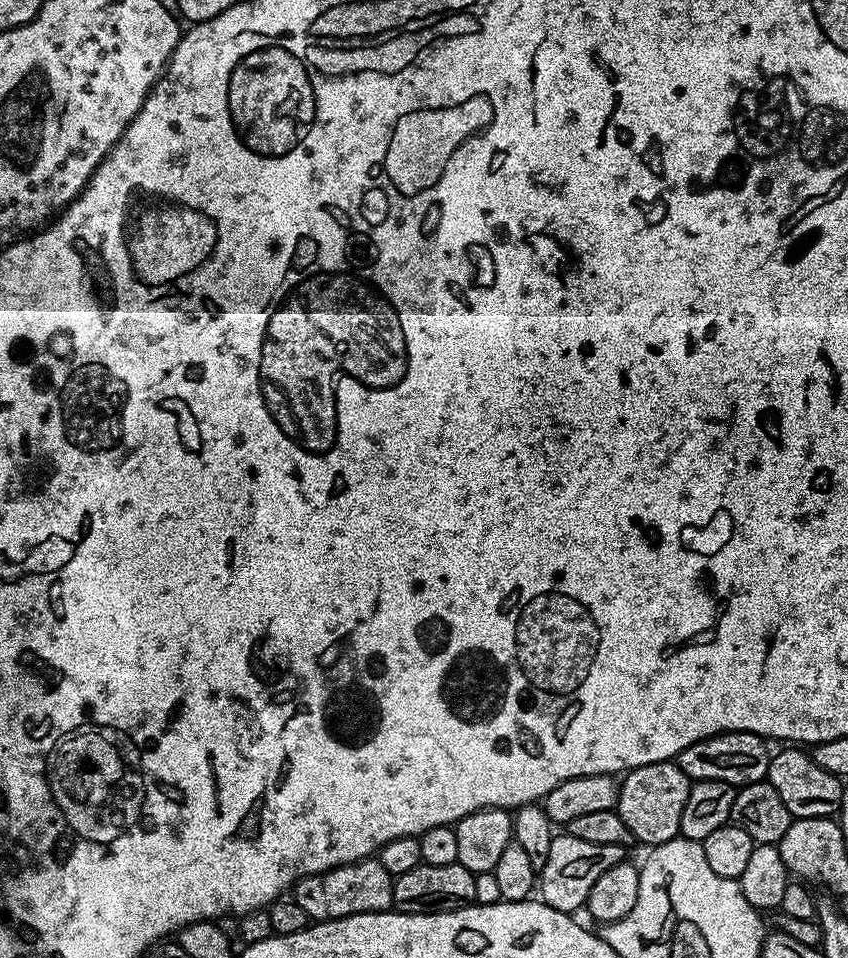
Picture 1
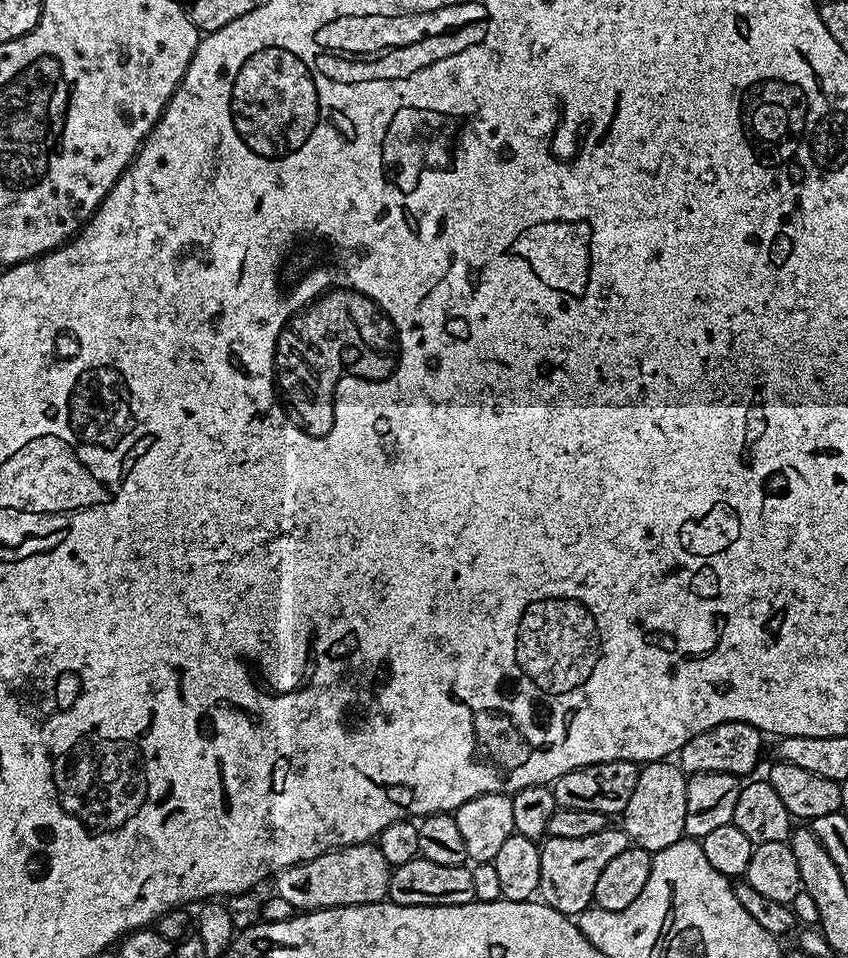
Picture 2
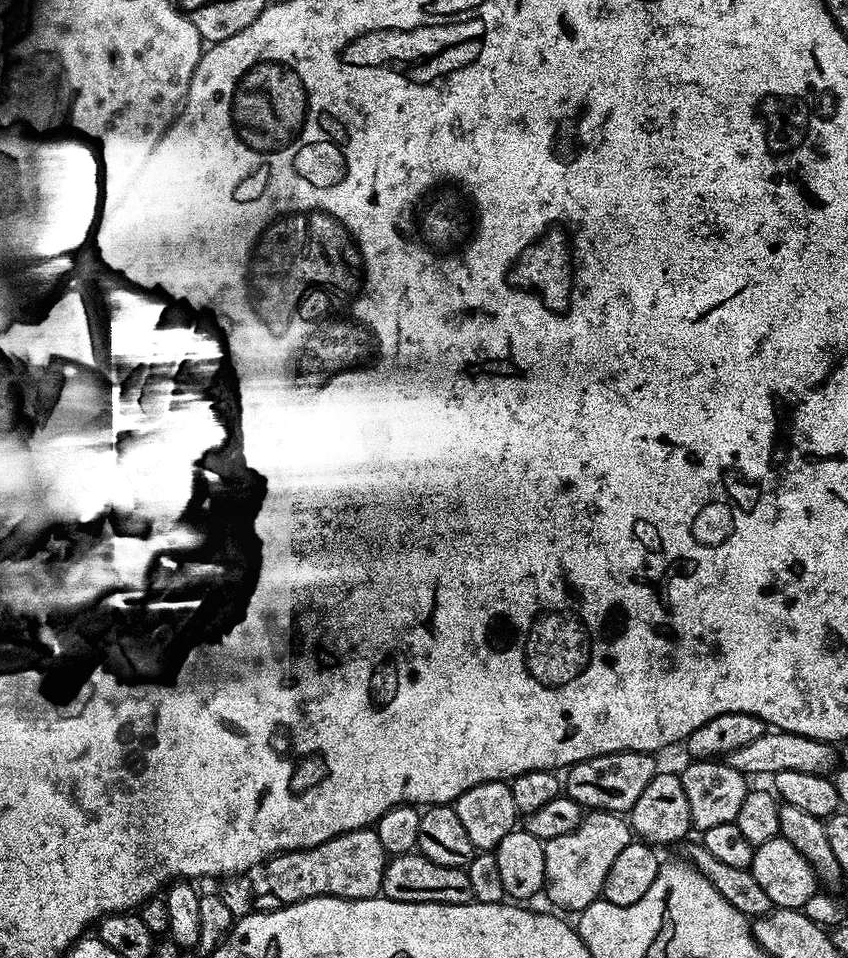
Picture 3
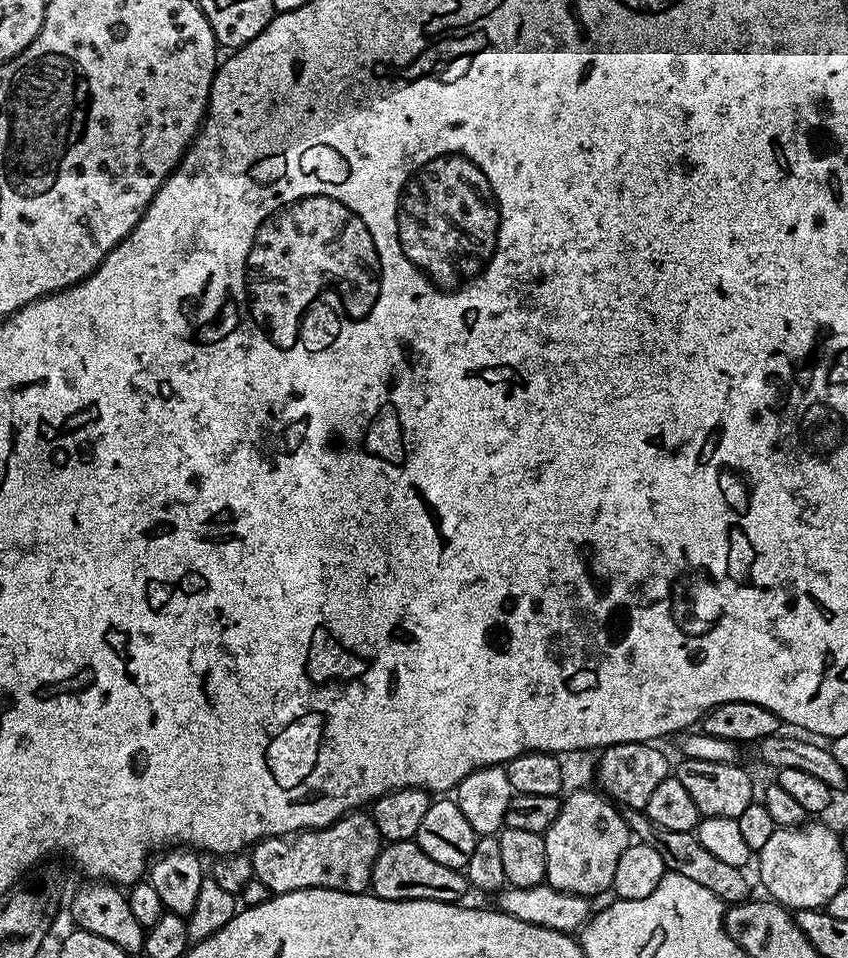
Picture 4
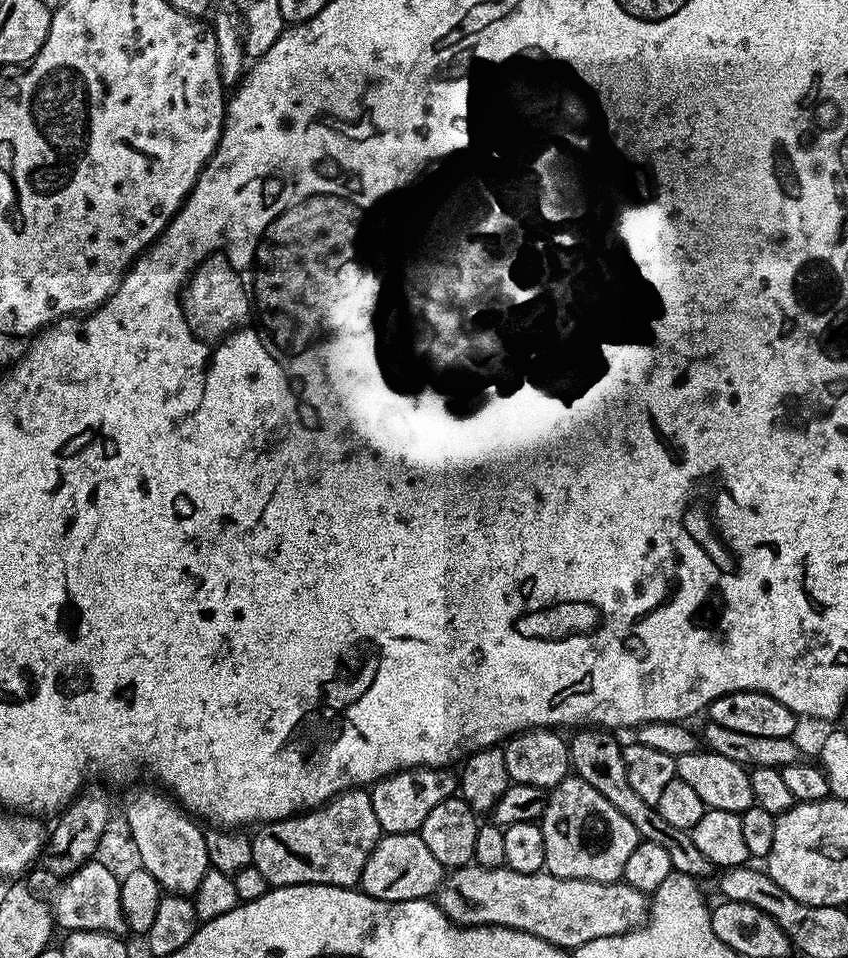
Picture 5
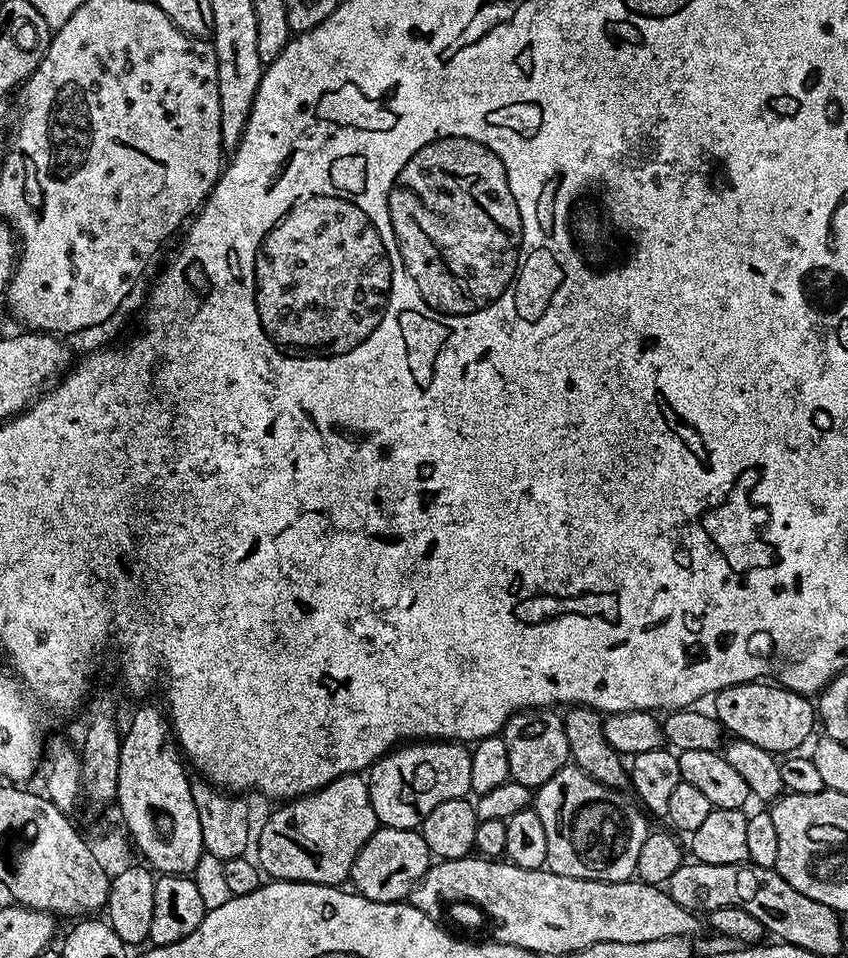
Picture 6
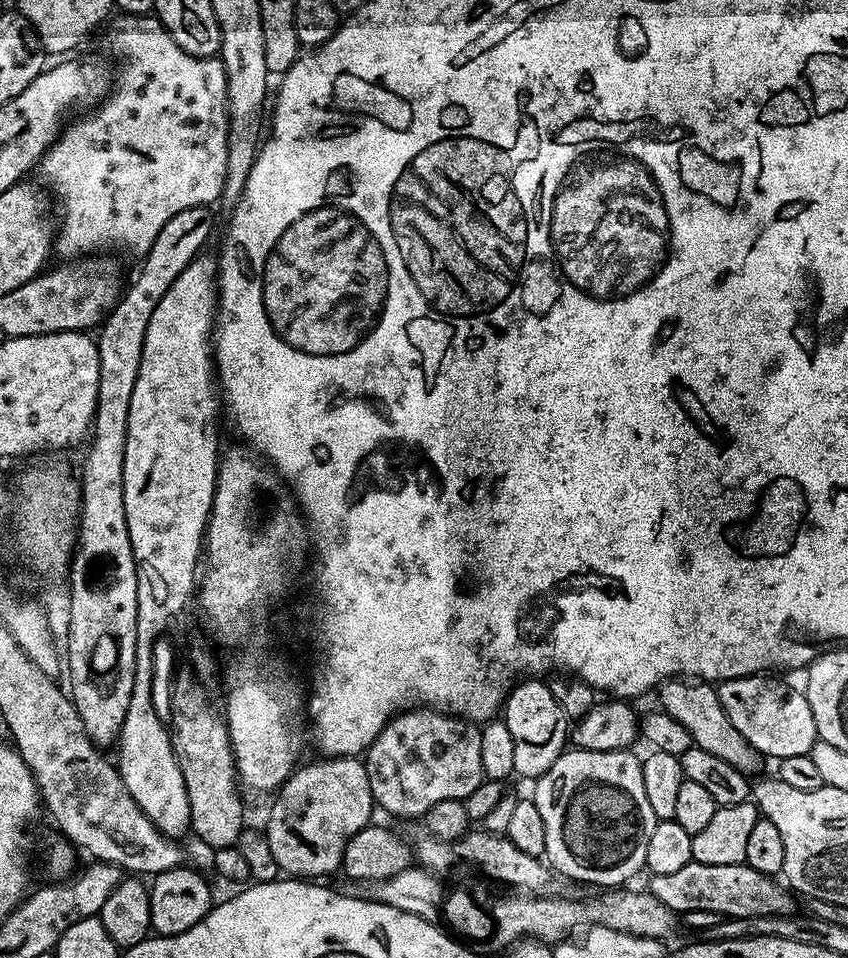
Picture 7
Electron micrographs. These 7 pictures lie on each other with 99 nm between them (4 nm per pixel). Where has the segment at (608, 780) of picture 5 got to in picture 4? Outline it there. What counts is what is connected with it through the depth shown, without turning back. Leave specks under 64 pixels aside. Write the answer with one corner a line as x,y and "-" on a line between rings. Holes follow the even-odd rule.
624,808
622,815
628,824
629,833
639,843
652,847
662,858
667,871
683,874
693,882
706,886
706,890
710,890
710,894
723,900
725,905
741,904
742,901
749,899
748,880
744,877
745,873
742,869
738,866
730,866
727,862
720,861
715,854
710,854
710,850
706,850
706,846
698,842
695,831
666,830
653,820
649,820
648,815
638,808

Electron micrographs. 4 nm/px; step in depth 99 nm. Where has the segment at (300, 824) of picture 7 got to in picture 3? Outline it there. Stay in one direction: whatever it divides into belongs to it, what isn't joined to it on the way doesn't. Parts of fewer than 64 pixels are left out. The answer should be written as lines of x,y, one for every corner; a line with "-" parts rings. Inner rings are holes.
375,827
359,828
341,836
330,838
330,842
322,842
313,848
303,848
297,852
281,852
263,865
262,873
268,879
267,891
273,892
281,899
283,905
297,904
319,896
333,896
343,900
369,900
371,896
381,895
380,887
384,877
384,868
390,857
384,851
382,842
378,842

